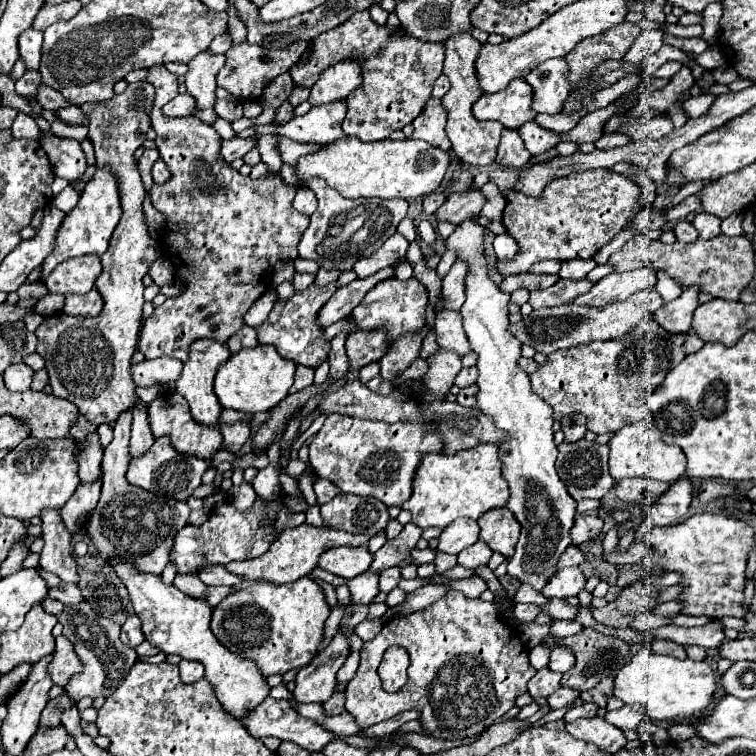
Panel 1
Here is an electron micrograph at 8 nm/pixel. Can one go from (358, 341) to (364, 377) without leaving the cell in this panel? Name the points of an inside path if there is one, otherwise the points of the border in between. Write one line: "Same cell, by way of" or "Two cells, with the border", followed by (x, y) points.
Two cells, with the border (356, 374), (362, 368), (367, 366), (367, 364), (379, 361)

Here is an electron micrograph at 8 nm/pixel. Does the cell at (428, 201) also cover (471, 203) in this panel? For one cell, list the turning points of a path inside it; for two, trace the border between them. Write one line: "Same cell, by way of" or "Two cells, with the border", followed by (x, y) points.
Two cells, with the border (432, 219), (434, 217), (434, 213), (445, 203), (445, 200), (448, 198), (448, 195)

